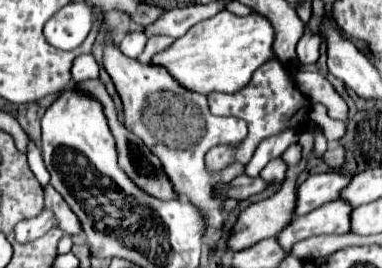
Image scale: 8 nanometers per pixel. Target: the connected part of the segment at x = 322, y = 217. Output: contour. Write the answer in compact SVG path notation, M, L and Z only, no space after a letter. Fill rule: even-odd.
M346 200L328 202L322 208L312 210L306 216L300 216L292 220L284 232L280 232L276 238L284 250L290 250L296 242L318 236L318 234L350 234L350 214L352 206Z

